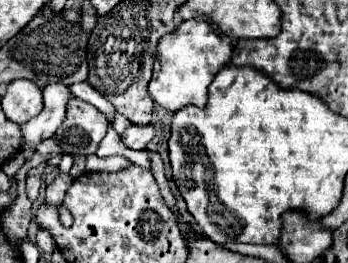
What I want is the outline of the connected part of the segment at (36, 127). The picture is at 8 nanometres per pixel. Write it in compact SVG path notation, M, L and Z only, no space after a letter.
M62 83L48 85L44 89L44 109L42 109L42 113L38 113L38 117L30 119L28 123L20 125L22 143L36 147L44 139L50 139L64 119L68 99L70 99L70 93L68 93L66 85L62 85Z

